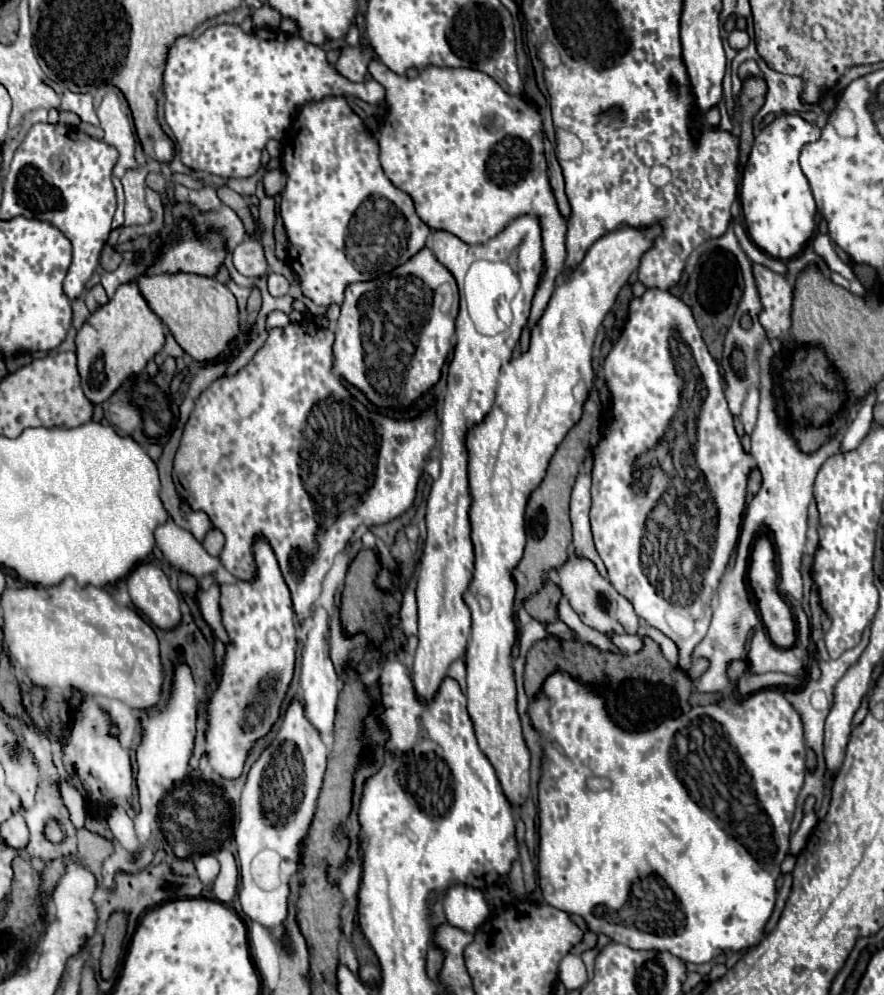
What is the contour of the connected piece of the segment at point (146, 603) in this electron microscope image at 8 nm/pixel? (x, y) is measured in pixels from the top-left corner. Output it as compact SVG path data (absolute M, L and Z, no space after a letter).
M139 564L127 578L133 604L161 630L175 630L181 624L179 596L159 566Z

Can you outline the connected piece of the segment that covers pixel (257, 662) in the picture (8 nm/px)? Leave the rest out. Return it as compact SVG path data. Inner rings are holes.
M263 538L255 542L255 562L257 562L257 578L253 582L221 584L221 616L223 616L223 626L231 638L231 644L227 644L227 658L225 658L225 668L223 668L219 688L213 692L213 698L209 702L209 728L205 736L207 740L205 750L209 756L211 768L225 778L237 778L241 774L245 756L253 746L253 742L271 730L273 722L279 716L281 700L293 678L293 664L295 664L297 638L295 638L295 614L293 614L291 594L281 576L273 550ZM251 702L263 704L265 708L265 712L259 712L257 724L251 724L247 720L247 708Z

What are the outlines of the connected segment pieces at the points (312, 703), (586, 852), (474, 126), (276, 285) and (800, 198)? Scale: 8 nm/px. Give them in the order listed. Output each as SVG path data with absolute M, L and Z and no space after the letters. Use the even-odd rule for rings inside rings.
M321 606L313 612L313 628L309 630L307 644L305 644L305 650L303 650L301 688L303 688L303 698L305 698L305 714L309 716L313 726L321 734L331 732L333 720L335 720L335 706L337 706L341 680L339 680L335 666L331 662L331 656L329 656L329 614Z
M555 672L545 680L541 692L531 702L529 716L533 726L545 738L543 776L539 782L539 888L547 904L585 918L591 932L605 934L633 950L671 952L679 960L691 964L711 962L723 952L753 948L763 938L765 924L775 908L775 884L781 874L781 862L789 852L795 802L805 780L803 720L785 696L777 690L763 688L747 698L695 706L689 714L679 716L677 720L665 720L659 728L649 732L621 732L621 728L605 716L605 704L601 704L601 698L595 692L571 676ZM737 776L751 776L751 782L741 784Z
M371 60L369 62L369 74L379 82L383 84L383 88L387 90L387 96L385 103L387 111L384 115L378 135L378 145L381 148L381 166L383 166L383 154L385 154L385 174L387 178L399 188L403 190L405 194L411 196L413 204L415 204L415 210L419 214L419 218L431 228L431 230L445 230L445 232L451 232L455 234L459 240L467 242L467 244L481 244L493 236L497 236L507 222L511 222L513 218L521 216L521 214L537 214L541 224L543 224L543 248L545 248L545 276L539 284L539 290L535 294L535 300L533 300L533 308L531 308L531 318L529 318L529 326L533 326L541 312L545 310L549 298L551 298L551 292L553 292L553 286L555 286L555 278L565 270L565 258L566 246L565 237L567 234L567 224L563 220L563 216L559 214L557 210L557 202L555 202L555 196L551 192L551 186L549 186L549 178L547 178L547 162L545 162L545 156L543 156L543 118L539 114L538 109L532 105L525 95L509 95L507 92L501 90L501 86L487 74L483 72L477 72L477 70L455 70L455 68L437 68L437 66L429 66L425 70L421 70L415 78L407 78L407 76L397 76L393 72L389 72L389 68L385 68L385 64L381 64L379 60Z
M271 274L269 276L269 292L273 296L285 296L285 294L289 294L289 282L279 274Z
M783 114L773 120L757 138L741 180L741 208L749 238L765 254L777 260L799 256L815 234L817 204L807 176L799 166L799 152L805 144L819 140L821 130L797 114Z

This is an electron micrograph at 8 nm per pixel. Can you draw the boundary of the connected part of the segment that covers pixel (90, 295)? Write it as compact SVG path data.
M95 284L87 294L85 294L85 304L91 312L95 312L99 306L103 306L107 302L107 294L105 294L105 288L101 284Z

